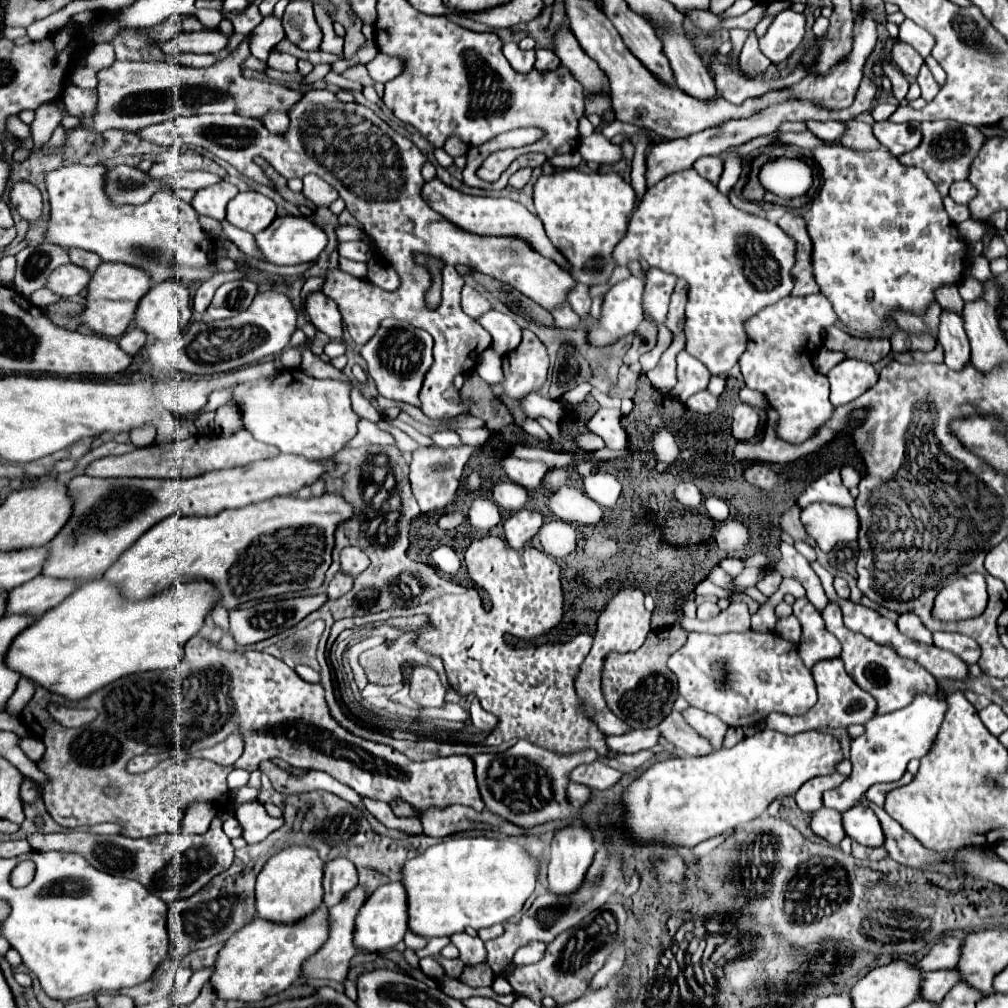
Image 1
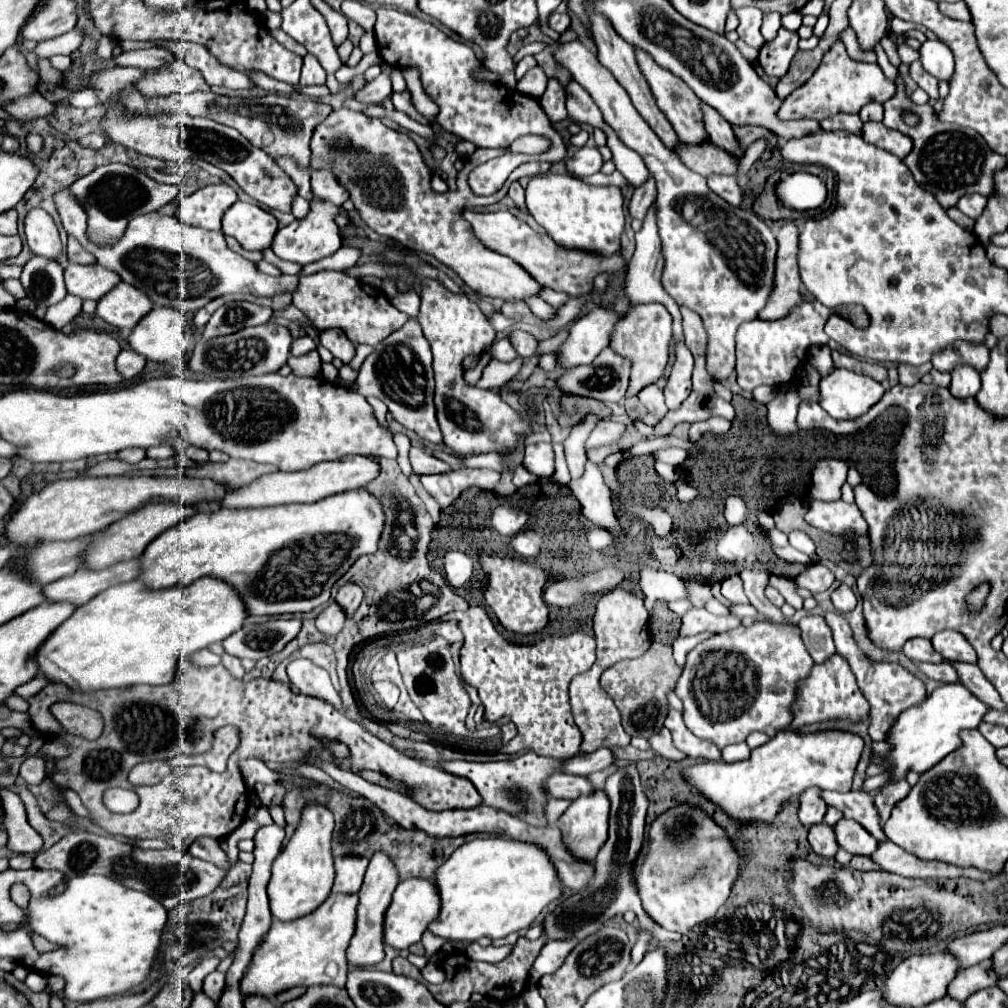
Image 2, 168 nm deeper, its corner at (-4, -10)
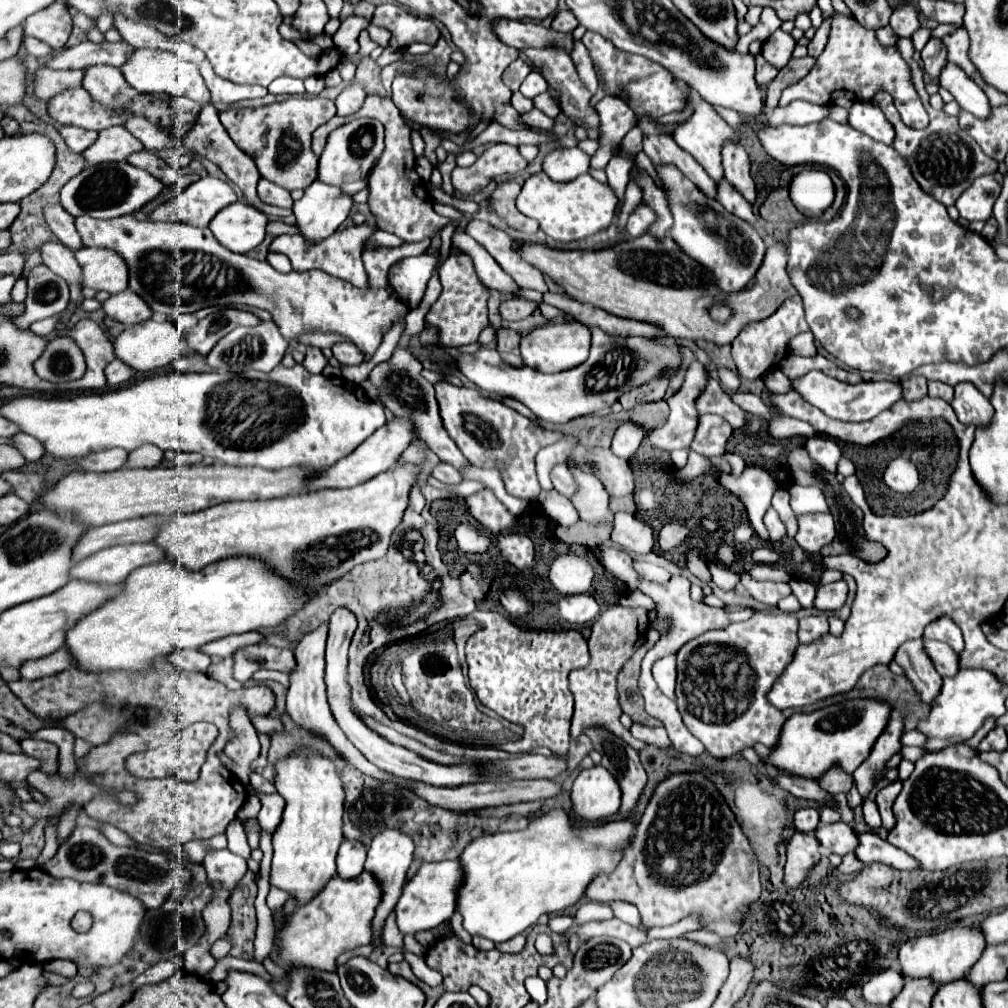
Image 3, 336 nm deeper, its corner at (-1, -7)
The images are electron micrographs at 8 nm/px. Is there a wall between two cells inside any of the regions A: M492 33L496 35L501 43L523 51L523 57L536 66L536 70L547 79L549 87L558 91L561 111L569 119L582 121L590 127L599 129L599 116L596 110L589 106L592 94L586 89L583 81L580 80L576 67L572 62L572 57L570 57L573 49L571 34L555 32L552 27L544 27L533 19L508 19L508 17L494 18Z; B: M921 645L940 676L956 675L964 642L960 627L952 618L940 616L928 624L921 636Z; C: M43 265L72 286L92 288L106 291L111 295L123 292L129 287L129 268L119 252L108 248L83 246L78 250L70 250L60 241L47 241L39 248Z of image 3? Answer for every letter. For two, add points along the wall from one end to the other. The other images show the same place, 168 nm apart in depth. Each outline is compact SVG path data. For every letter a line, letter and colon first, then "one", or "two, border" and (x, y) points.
A: two, border (523, 50), (528, 46), (543, 47), (548, 44), (560, 44), (569, 53)
B: two, border (922, 635), (929, 639), (943, 641), (959, 655)
C: two, border (74, 251), (75, 260), (81, 270), (83, 286)

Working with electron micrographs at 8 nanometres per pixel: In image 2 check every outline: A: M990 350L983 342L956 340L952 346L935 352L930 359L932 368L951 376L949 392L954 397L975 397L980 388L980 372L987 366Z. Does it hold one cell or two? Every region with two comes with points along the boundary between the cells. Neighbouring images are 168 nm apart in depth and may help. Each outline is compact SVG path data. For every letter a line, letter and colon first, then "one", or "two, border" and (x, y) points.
A: two, border (947, 371), (956, 363), (969, 363), (979, 372)

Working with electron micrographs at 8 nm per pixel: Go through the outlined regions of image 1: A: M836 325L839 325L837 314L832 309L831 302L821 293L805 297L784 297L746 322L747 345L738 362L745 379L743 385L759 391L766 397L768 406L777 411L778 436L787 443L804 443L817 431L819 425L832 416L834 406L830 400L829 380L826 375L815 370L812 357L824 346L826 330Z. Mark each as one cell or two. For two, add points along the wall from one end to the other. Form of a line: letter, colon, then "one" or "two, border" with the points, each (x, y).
A: one

